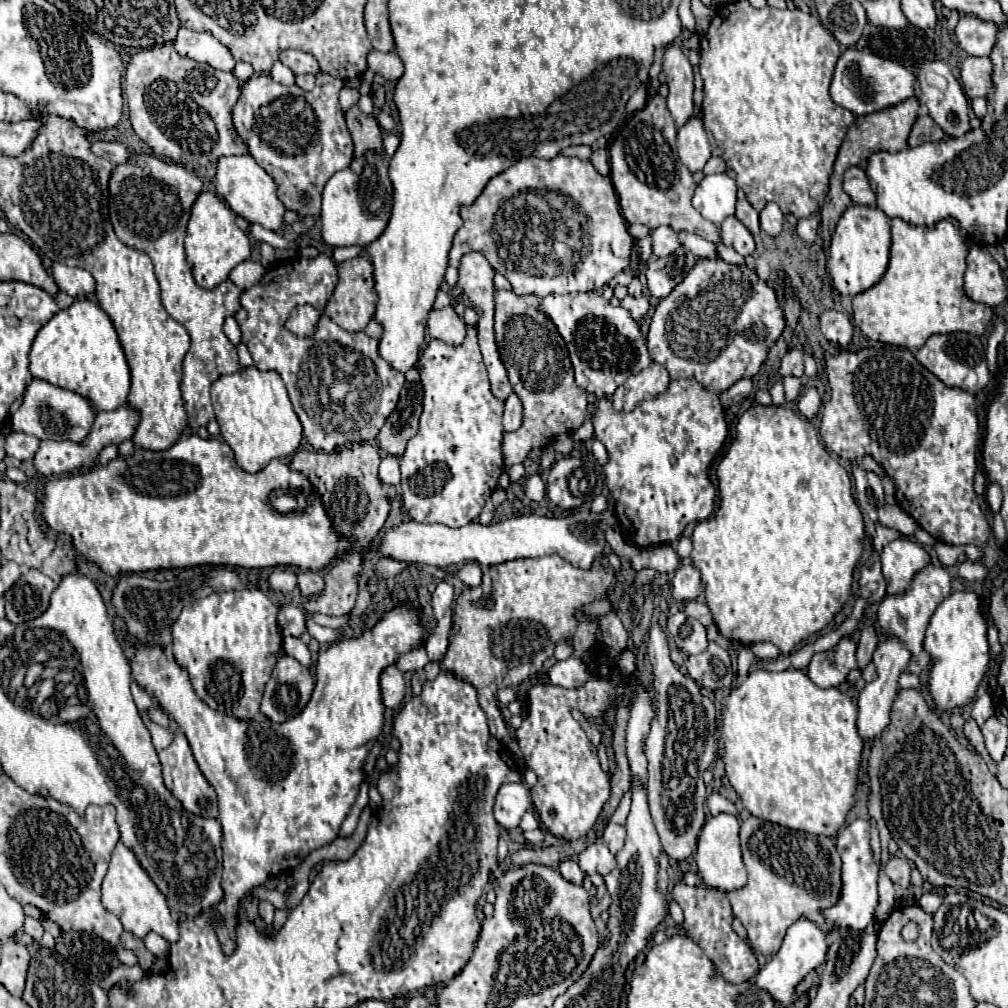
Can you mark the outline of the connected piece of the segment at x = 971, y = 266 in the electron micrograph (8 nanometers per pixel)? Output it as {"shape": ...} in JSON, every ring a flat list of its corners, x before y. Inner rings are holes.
{"shape":[[972,247,968,253,968,269,964,277,966,295,978,303,996,307,1006,299,1006,285,998,263,986,247]]}

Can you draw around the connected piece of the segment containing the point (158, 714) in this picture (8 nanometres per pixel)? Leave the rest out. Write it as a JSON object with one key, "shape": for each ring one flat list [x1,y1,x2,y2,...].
{"shape":[[156,705,156,707,148,709,148,717,150,717,154,723,162,725,162,727,168,727,168,725,170,725,170,719,168,719,168,715,164,713,164,709,162,709,160,705]]}

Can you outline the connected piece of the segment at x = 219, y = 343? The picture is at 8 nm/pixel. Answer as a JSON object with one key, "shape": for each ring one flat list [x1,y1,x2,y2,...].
{"shape":[[130,153,126,163,114,167,108,191,108,211,116,237,124,245,144,251,152,259,162,291,162,305,180,325,184,325,190,335,190,351,184,359,182,397,188,413,188,427,204,427,214,419,210,401,212,383,220,375,236,373,240,369,236,347,224,335,222,325,228,315,236,315,240,309,242,291,230,279,214,289,202,289,192,279,192,269,184,253,184,237,190,209,202,191,202,181,184,165,166,163,148,153]]}

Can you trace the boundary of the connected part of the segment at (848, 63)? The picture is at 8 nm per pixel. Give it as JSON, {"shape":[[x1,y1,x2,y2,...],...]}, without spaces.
{"shape":[[850,47,840,55,840,59,836,63,834,79,830,85,830,97,836,105,850,109,856,115,868,115,868,113,888,109,890,105,898,105,898,103,914,97,916,95,914,83,916,83,914,73,908,71,904,65,876,57,876,55,868,55,868,53,862,53,858,49]]}

